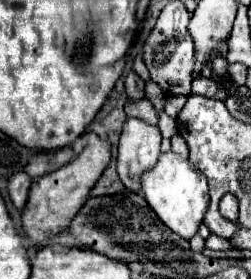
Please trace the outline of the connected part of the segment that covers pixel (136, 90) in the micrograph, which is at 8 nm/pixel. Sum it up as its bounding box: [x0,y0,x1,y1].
[124,71,144,101]

